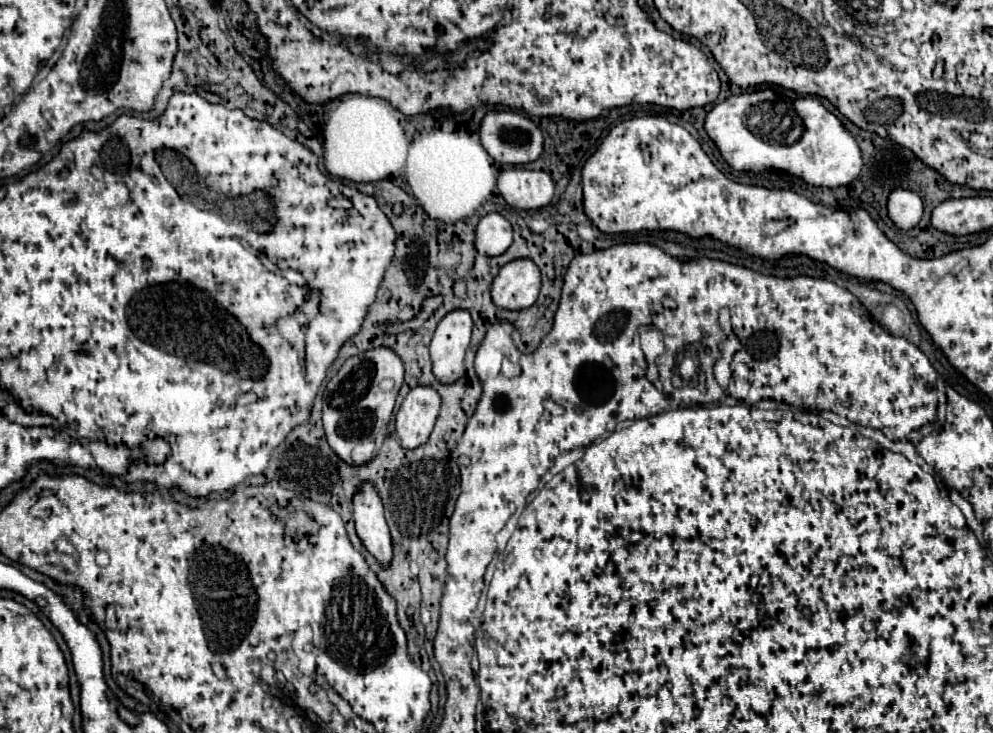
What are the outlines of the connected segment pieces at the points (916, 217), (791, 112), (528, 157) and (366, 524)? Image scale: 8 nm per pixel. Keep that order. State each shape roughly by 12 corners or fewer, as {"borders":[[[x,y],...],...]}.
{"borders":[[[908,189],[888,197],[888,217],[912,229],[922,217],[922,199]],[[814,97],[716,103],[708,137],[736,171],[842,187],[860,147]],[[488,111],[480,141],[492,159],[538,159],[538,125],[520,111]],[[374,485],[354,495],[356,533],[388,569],[392,539]]]}

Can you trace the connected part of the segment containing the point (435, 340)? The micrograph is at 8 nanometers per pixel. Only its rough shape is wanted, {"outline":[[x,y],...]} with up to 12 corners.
{"outline":[[450,311],[430,343],[432,373],[440,383],[464,375],[472,317]]}

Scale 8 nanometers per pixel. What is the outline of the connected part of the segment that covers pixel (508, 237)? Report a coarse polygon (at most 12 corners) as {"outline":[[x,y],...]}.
{"outline":[[488,213],[476,227],[476,249],[502,255],[512,245],[512,225]]}

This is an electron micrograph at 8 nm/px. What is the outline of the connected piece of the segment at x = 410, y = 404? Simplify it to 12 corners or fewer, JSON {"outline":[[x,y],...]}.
{"outline":[[414,387],[396,413],[404,449],[424,445],[440,397]]}

